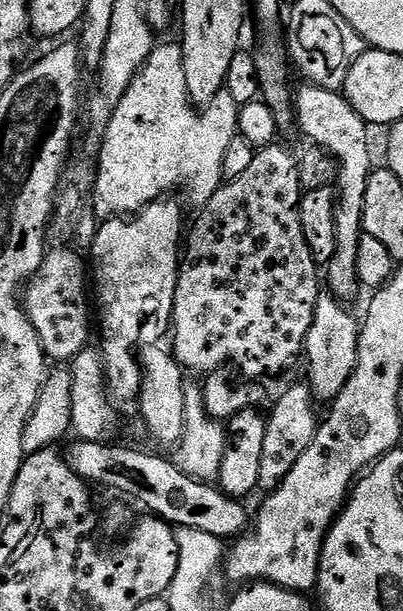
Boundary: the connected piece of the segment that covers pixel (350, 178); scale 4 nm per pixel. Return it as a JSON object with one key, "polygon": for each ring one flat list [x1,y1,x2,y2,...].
{"polygon":[[305,86,302,92,298,91,295,96,295,120,301,128,314,140,317,144,322,144,324,151,328,153,330,157,336,162,338,168,335,172,335,184,336,184,336,194,337,194,337,209,335,210,335,224,337,230,337,245,335,246,335,254,328,260,327,268,329,268,329,284,327,280,327,288,332,295,336,296,338,300,342,302,349,302,349,299,356,294,357,291,362,291,363,285,361,283,361,278,357,271,359,270,359,246,361,245,361,237,363,235,363,206,365,205,365,195,367,194,367,182,369,181,369,173,374,171,375,163,373,164,373,152,369,149,369,132,371,132,370,125,365,123,363,118,359,118,359,114,355,114,355,110,348,102,345,101,344,95,341,92,332,92,331,90,323,90,316,86]]}

